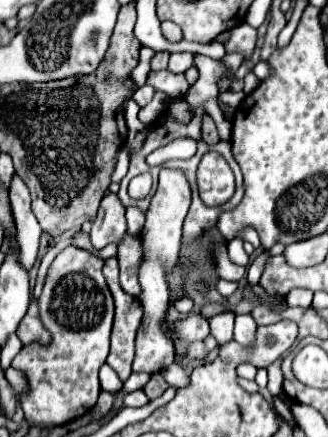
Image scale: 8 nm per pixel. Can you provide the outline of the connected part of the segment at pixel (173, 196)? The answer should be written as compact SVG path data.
M161 169L159 173L159 187L151 199L147 209L145 221L145 261L141 265L141 289L139 301L143 305L143 323L137 333L135 341L135 359L133 371L161 371L175 359L175 347L171 337L167 337L163 323L167 321L167 307L169 307L169 289L165 281L165 271L175 265L181 249L181 235L183 235L183 221L191 205L191 187L181 173L181 169Z

